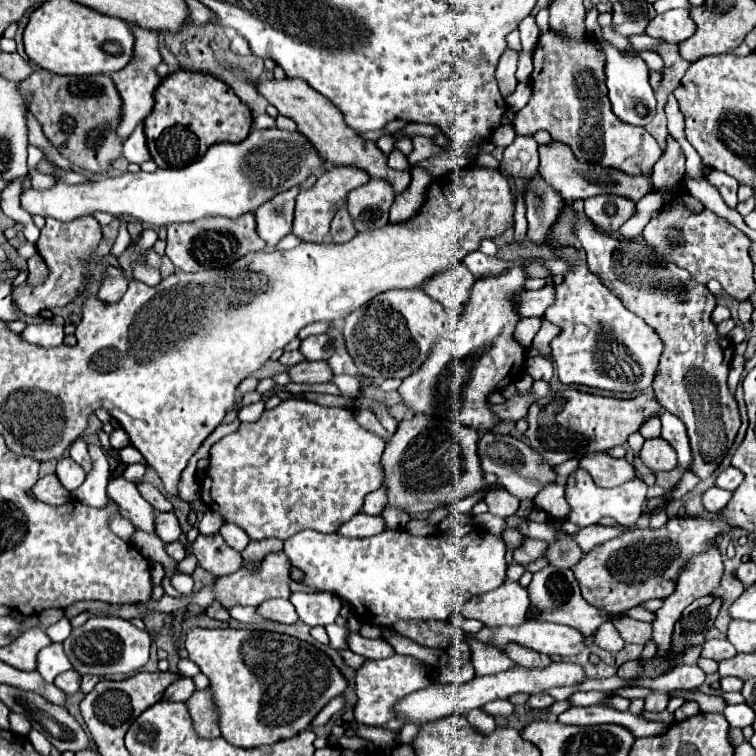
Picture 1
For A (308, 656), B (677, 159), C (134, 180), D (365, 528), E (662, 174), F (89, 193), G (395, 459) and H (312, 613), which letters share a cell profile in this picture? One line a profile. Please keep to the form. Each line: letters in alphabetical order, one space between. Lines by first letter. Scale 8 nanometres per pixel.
A
B E
C F
D
G
H

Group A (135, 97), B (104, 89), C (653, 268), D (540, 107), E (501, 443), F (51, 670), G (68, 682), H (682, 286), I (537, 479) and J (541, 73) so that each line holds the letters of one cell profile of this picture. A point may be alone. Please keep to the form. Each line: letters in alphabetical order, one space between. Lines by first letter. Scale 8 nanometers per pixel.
A
B
C H
D J
E I
F
G

